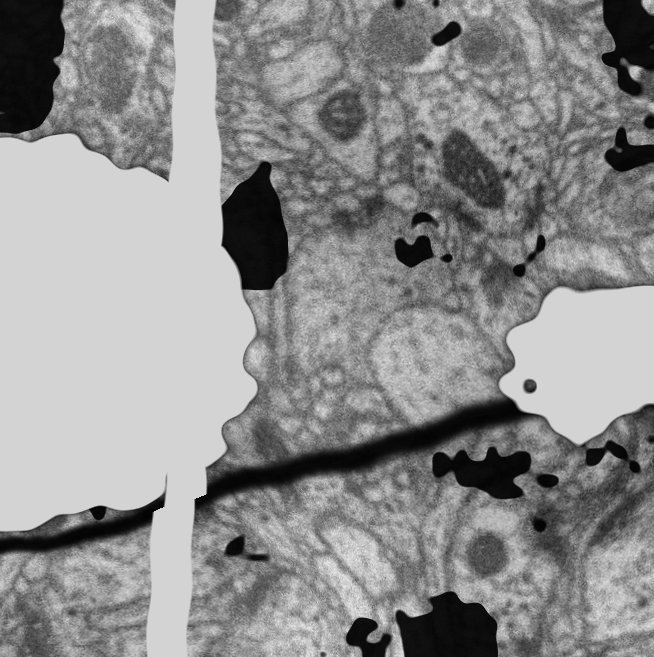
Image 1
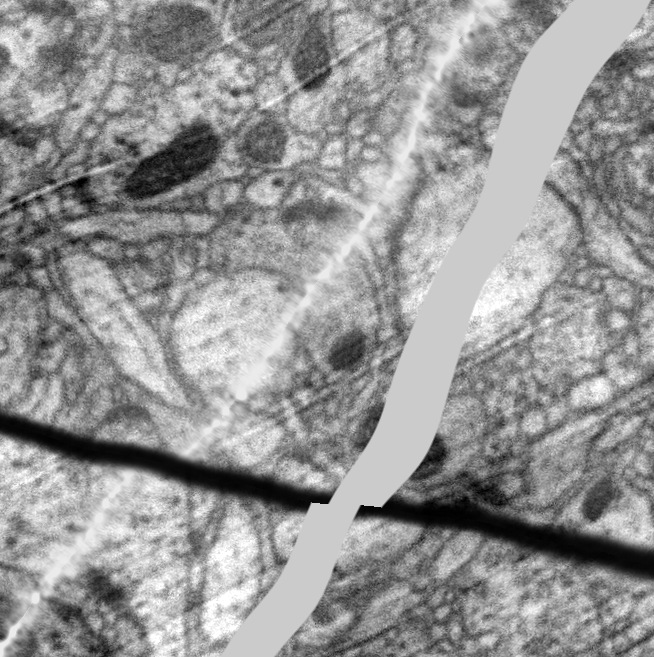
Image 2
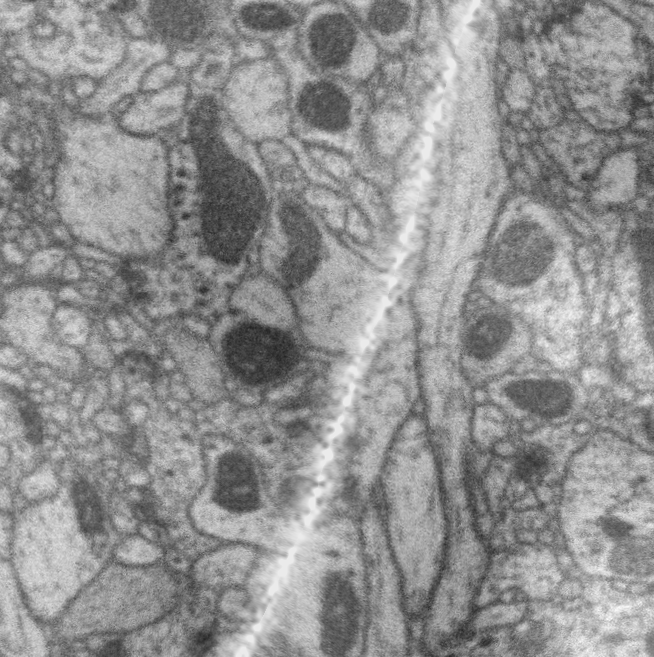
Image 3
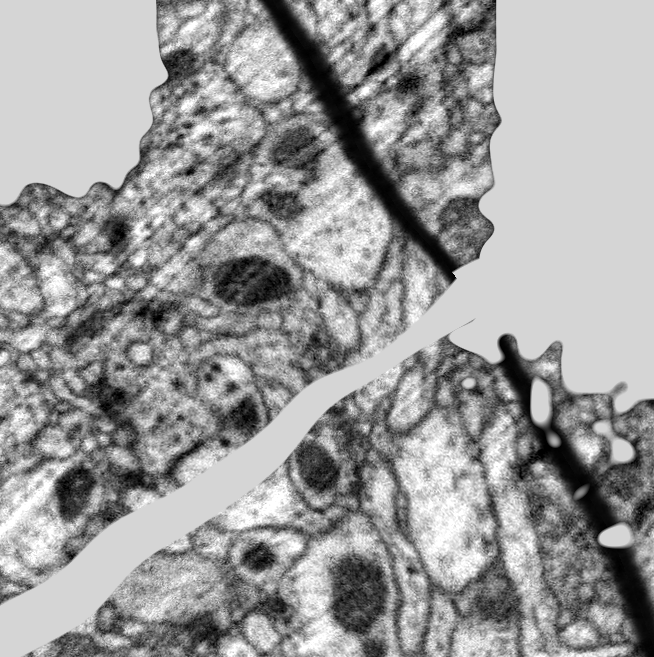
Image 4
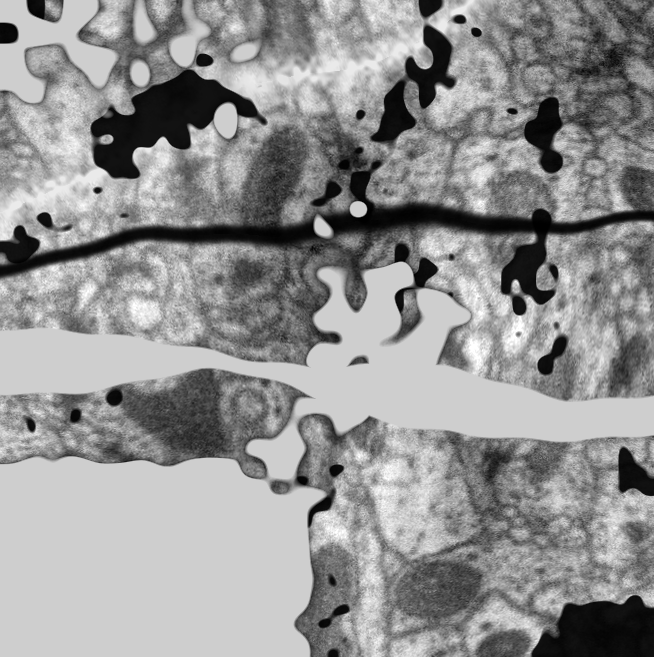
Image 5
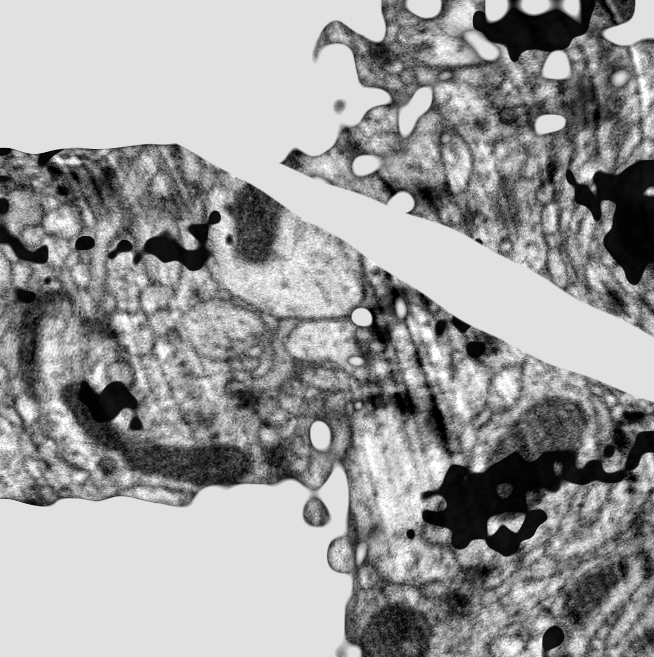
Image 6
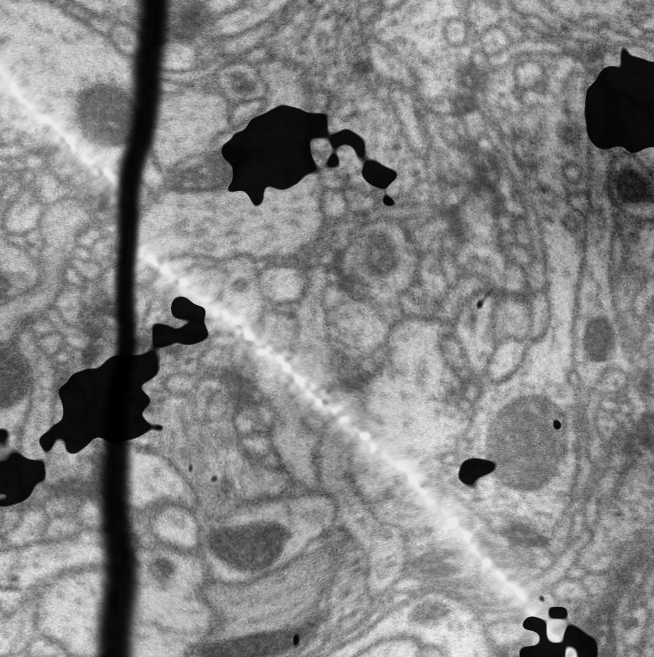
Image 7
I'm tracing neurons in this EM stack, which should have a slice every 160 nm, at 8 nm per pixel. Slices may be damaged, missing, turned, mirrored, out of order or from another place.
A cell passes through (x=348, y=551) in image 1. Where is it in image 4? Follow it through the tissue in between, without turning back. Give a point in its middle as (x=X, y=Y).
(x=260, y=495)

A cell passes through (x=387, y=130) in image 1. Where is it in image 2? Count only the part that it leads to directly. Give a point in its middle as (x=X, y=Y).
(x=270, y=98)

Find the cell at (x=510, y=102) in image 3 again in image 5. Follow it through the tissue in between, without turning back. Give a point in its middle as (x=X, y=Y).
(x=538, y=77)

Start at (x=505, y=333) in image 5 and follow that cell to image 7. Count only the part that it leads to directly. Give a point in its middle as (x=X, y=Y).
(x=508, y=356)

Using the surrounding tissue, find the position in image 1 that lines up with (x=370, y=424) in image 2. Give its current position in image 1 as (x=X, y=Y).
(x=268, y=429)

